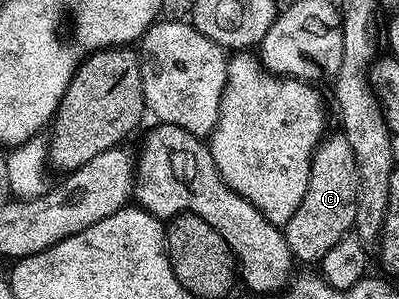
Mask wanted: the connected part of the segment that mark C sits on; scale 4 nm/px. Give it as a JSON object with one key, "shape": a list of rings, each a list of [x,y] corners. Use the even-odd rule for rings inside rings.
{"shape":[[[342,135],[328,136],[320,141],[311,157],[309,183],[305,187],[305,199],[301,207],[282,226],[289,251],[296,262],[322,262],[323,256],[341,238],[352,232],[357,215],[359,198],[359,176],[355,171],[355,160],[347,138]]]}

